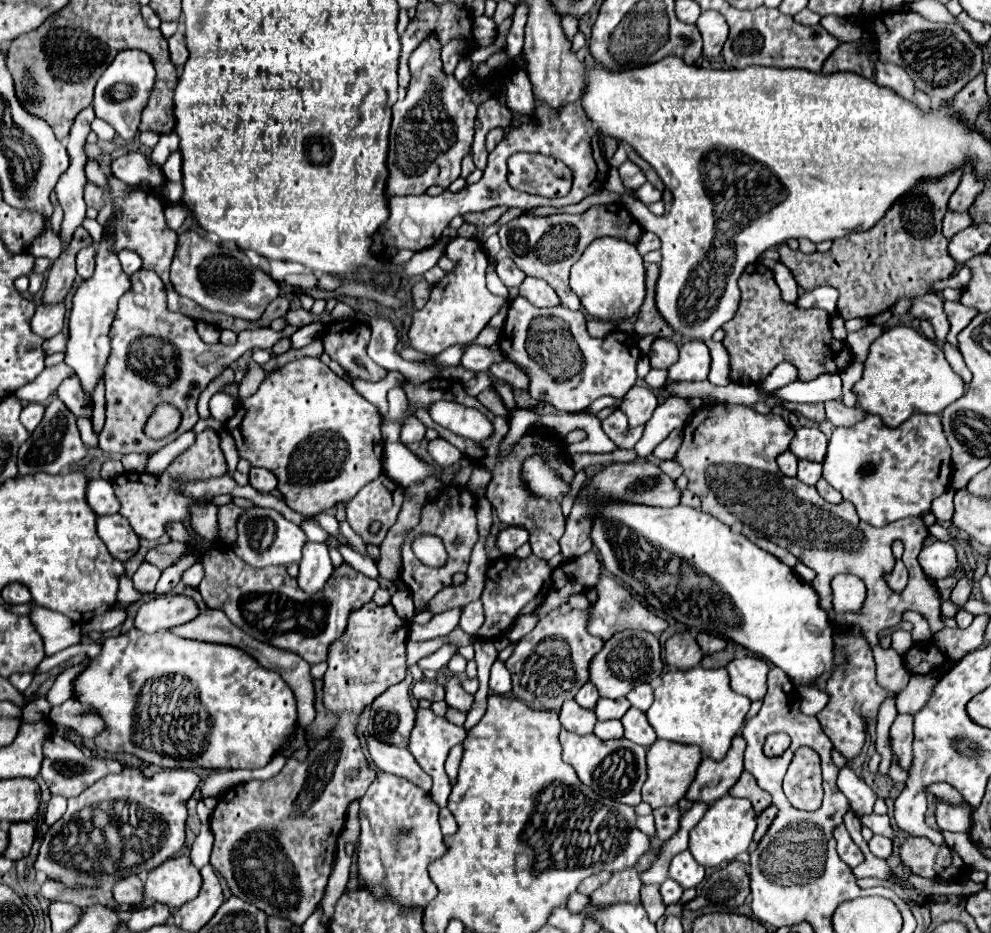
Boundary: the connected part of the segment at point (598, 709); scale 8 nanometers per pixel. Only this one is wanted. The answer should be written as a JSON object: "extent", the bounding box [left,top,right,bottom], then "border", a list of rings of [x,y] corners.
{"extent":[595,698,629,720],"border":[[[599,698],[597,706],[595,706],[595,714],[597,720],[611,720],[611,718],[621,718],[627,710],[629,710],[629,700],[627,698]]]}

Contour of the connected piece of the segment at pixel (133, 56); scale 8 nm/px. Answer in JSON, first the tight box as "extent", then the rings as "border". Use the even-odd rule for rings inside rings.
{"extent":[93,50,155,142],"border":[[[141,50],[119,52],[95,86],[93,108],[95,108],[97,118],[109,122],[123,140],[131,142],[137,134],[141,110],[145,108],[145,104],[149,100],[153,80],[155,80],[155,68],[153,68],[151,58],[145,52],[141,52]]]}

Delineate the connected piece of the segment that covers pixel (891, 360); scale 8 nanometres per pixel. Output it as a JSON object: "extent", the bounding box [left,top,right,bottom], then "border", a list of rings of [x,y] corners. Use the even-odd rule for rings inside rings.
{"extent":[853,326,965,428],"border":[[[896,326],[887,330],[887,332],[883,332],[871,344],[869,356],[865,360],[863,378],[853,386],[853,392],[857,394],[859,406],[865,412],[881,416],[885,426],[895,428],[895,426],[903,424],[915,412],[919,412],[919,414],[939,414],[945,406],[949,406],[951,402],[955,402],[957,398],[961,398],[965,394],[965,382],[961,380],[961,376],[957,376],[949,368],[949,362],[945,360],[943,350],[937,344],[933,344],[931,340],[927,340],[925,336],[921,336],[917,330],[913,330],[910,326]]]}

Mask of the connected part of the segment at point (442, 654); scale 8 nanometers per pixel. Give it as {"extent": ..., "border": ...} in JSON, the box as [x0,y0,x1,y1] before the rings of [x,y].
{"extent":[417,646,458,670],"border":[[[443,646],[443,648],[439,648],[435,654],[431,654],[431,656],[425,656],[425,658],[421,658],[419,662],[417,662],[417,666],[421,668],[421,670],[425,670],[425,668],[431,668],[431,670],[441,670],[447,662],[449,662],[449,658],[458,652],[458,648],[453,648],[453,646]]]}

